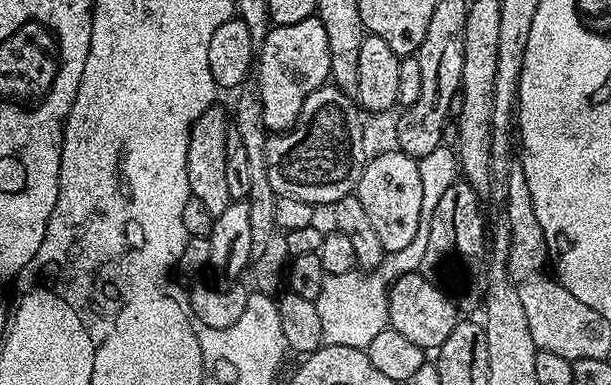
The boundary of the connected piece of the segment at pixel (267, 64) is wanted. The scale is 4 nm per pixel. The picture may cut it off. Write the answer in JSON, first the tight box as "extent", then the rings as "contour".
{"extent":[255,16,330,131],"contour":[[[317,16],[303,19],[303,23],[273,25],[255,53],[255,92],[261,100],[266,130],[284,131],[294,125],[307,95],[330,80],[330,67],[327,31]]]}

